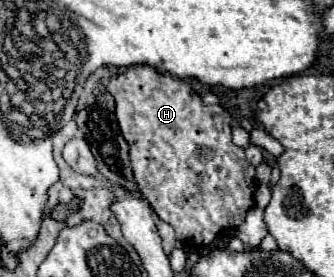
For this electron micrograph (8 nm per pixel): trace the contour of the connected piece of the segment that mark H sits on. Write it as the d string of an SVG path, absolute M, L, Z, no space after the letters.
M132 66L114 76L108 84L116 98L116 118L122 136L130 144L130 160L142 196L150 202L154 212L176 230L176 240L194 246L208 246L222 230L242 224L246 212L254 206L256 170L248 164L244 150L232 142L230 114L222 106L206 106L192 94L188 82L158 72L152 66Z

